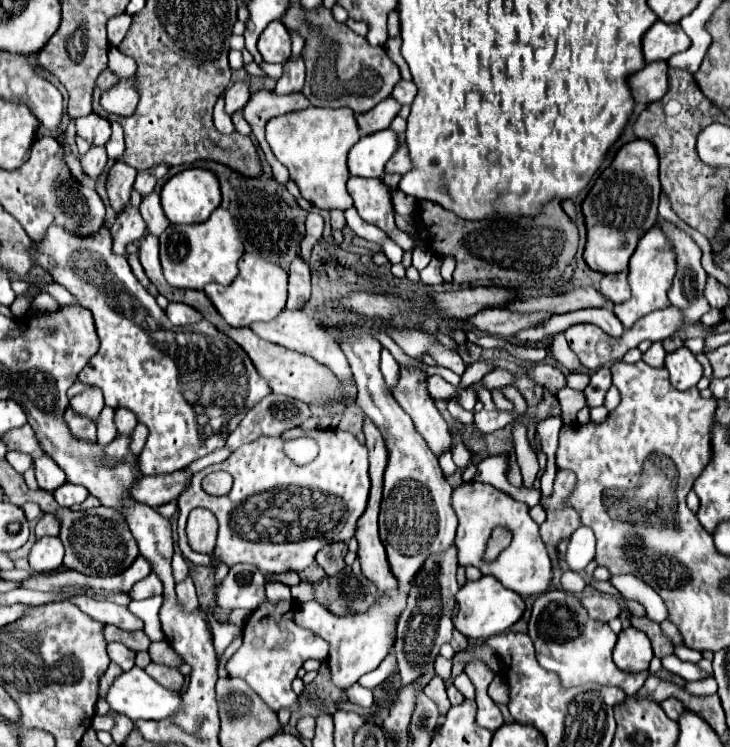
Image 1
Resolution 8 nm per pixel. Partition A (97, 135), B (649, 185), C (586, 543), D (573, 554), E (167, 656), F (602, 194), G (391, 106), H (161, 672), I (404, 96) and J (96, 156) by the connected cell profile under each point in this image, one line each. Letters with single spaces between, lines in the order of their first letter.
A
B F
C D
E
G
H
I
J

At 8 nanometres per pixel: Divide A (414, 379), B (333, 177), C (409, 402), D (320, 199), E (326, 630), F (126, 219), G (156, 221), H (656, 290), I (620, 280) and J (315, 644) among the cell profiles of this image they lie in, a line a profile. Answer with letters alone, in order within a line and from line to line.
A C
B D
E
F
G
H
I
J

